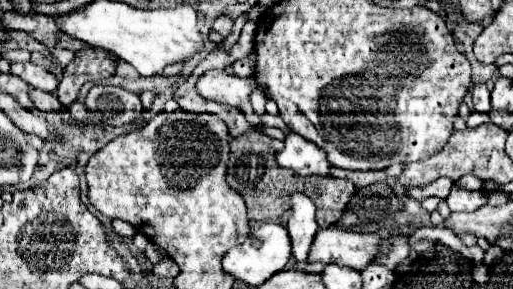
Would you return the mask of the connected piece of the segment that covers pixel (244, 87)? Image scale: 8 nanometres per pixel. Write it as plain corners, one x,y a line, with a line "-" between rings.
211,69
197,81
197,91
211,101
231,105
247,115
251,127
261,127
261,117
253,111
249,95
257,87
253,77
237,77
229,69

